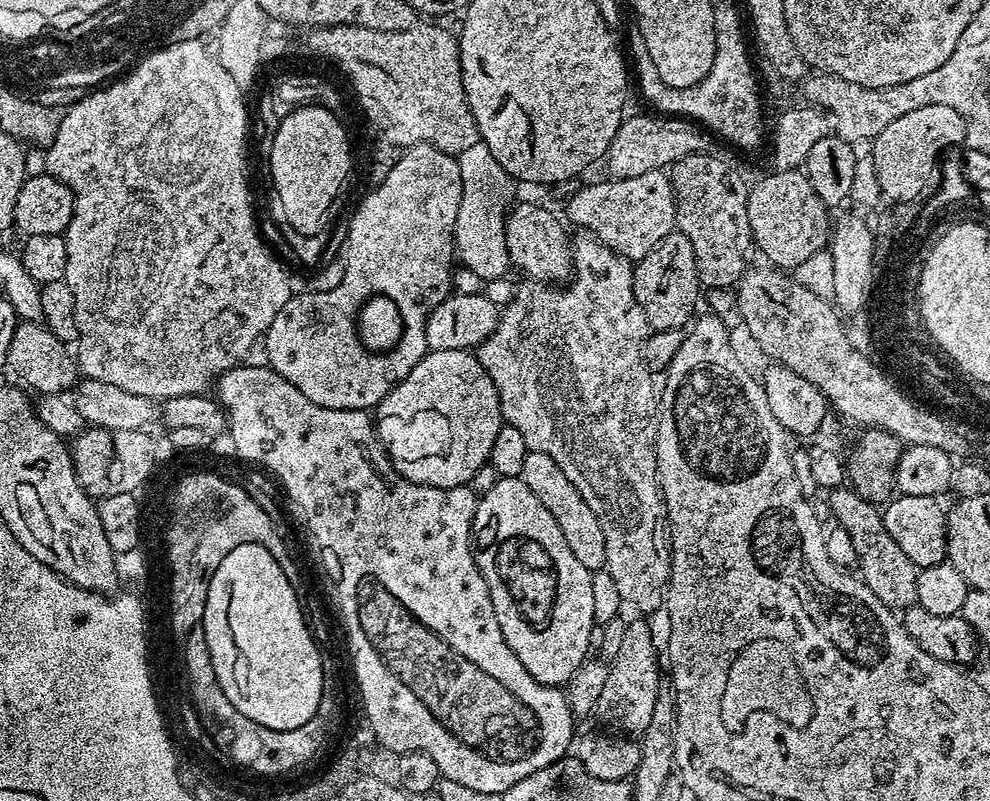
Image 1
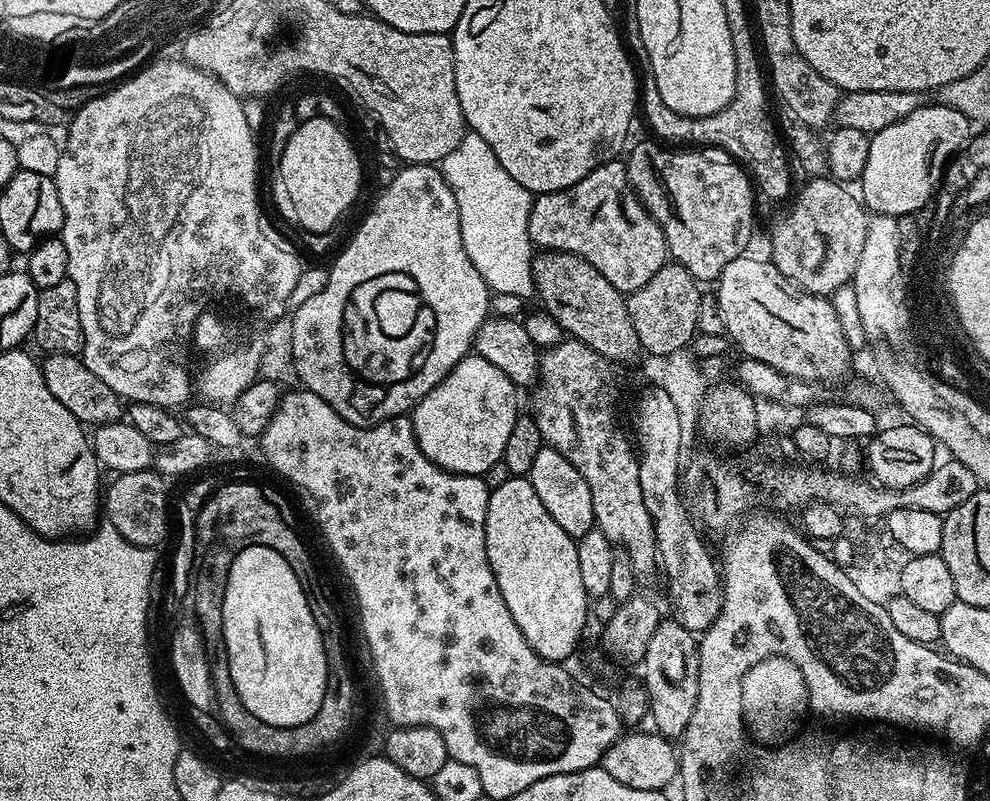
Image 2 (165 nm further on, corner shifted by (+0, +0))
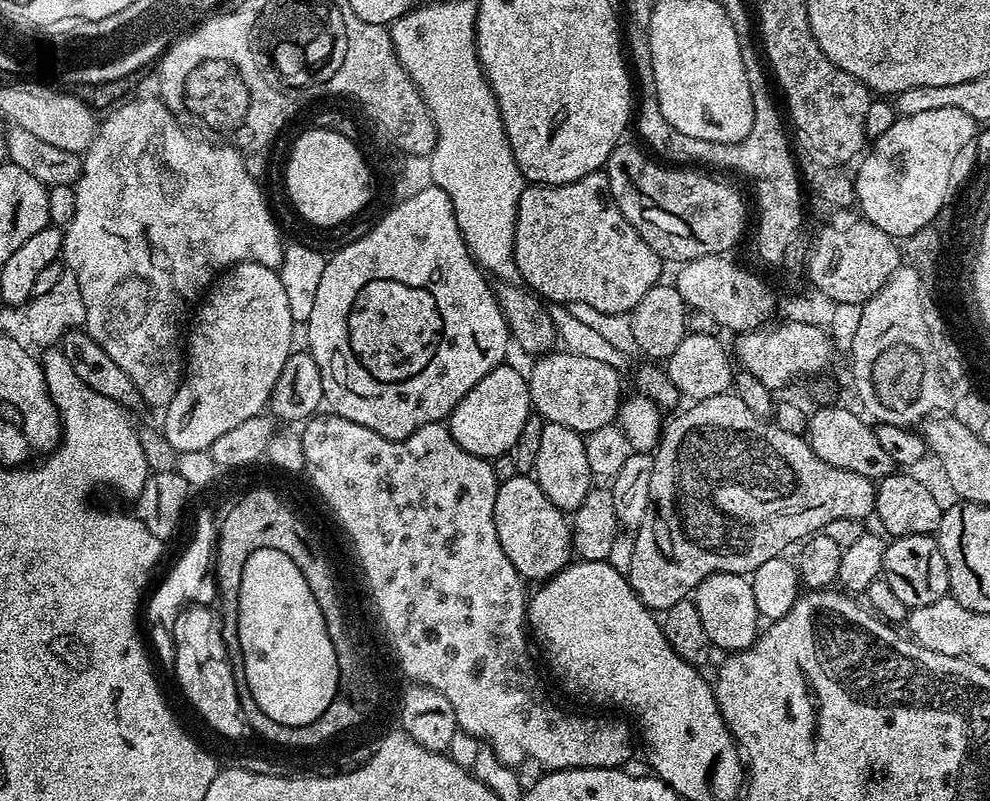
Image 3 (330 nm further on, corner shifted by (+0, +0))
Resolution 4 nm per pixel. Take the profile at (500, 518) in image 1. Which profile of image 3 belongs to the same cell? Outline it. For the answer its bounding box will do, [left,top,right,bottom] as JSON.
[494,474,573,582]

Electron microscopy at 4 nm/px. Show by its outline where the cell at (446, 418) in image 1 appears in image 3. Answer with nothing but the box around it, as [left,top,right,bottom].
[446,363,533,458]

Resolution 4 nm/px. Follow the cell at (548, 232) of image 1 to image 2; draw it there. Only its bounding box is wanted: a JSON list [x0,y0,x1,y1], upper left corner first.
[532,250,641,364]

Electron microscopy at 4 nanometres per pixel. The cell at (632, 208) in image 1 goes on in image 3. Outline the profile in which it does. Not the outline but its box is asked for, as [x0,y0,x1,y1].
[514,171,662,316]

